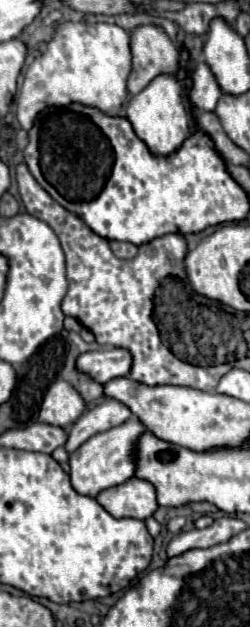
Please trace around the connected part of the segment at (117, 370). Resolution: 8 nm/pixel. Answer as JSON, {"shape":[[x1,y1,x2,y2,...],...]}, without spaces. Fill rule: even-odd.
{"shape":[[107,348,85,352,77,360,77,370,87,372,99,384,115,378,127,378,131,368,131,352,125,348]]}

